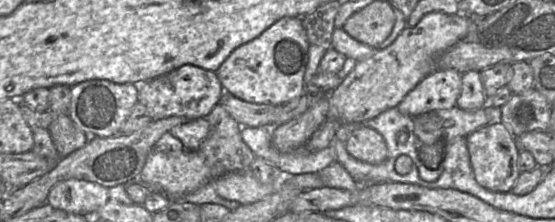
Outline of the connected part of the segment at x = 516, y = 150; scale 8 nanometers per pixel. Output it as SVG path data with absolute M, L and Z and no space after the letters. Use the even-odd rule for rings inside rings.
M492 122L468 135L466 143L478 184L493 192L510 192L520 175L518 162L521 148L518 138L502 122Z

